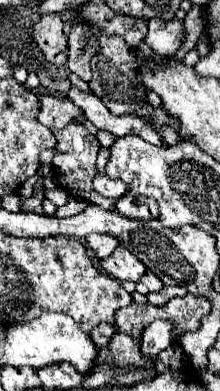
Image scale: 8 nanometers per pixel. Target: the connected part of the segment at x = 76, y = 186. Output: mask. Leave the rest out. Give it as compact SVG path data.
M73 123L73 125L67 125L65 129L61 131L53 131L53 135L57 137L57 149L61 151L61 155L53 157L53 167L55 167L55 175L61 183L61 187L73 195L73 197L79 197L79 199L85 199L85 201L91 201L103 209L109 211L109 207L113 207L113 199L107 199L107 197L101 197L99 193L95 193L91 181L93 177L97 175L97 169L95 169L95 159L97 159L97 151L99 151L99 141L95 139L95 135L91 135L87 131L85 125L79 125L79 123Z

